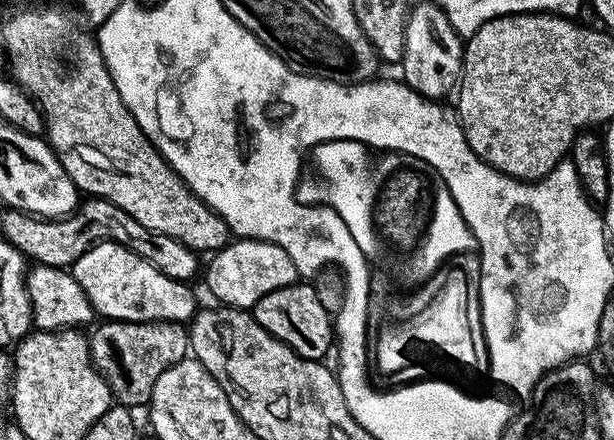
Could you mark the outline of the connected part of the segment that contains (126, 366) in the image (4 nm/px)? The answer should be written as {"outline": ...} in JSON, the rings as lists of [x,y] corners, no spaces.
{"outline":[[[102,320],[99,321],[93,329],[94,328],[95,330],[92,332],[89,331],[88,334],[90,339],[90,361],[93,362],[95,368],[100,371],[102,379],[109,384],[113,401],[131,408],[139,408],[138,406],[145,407],[152,396],[152,388],[156,388],[156,380],[160,380],[160,376],[164,376],[164,372],[168,372],[168,368],[172,368],[172,364],[184,360],[191,353],[189,329],[180,322],[115,322],[113,320]]]}

